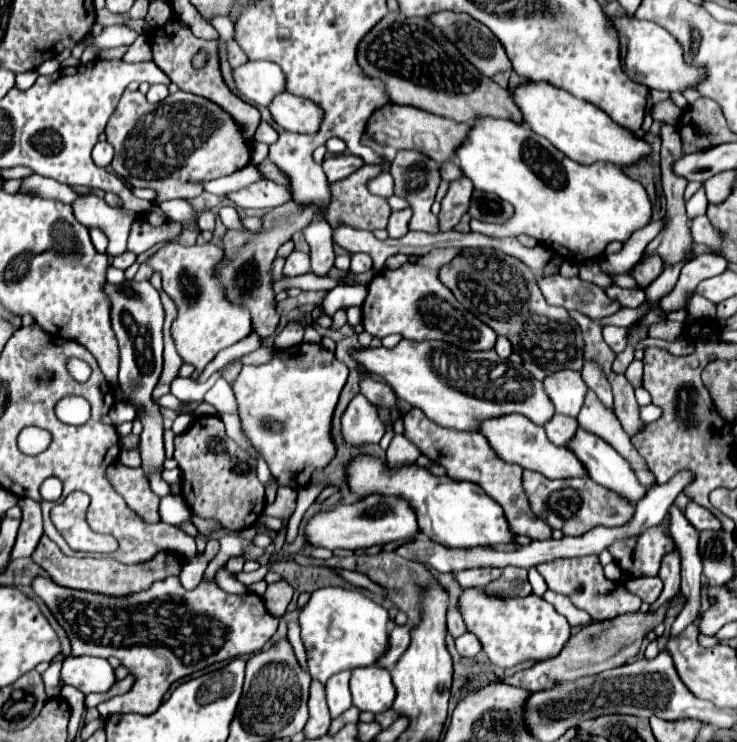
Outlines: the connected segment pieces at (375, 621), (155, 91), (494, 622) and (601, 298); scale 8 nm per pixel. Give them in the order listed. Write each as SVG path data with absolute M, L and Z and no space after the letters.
M323 587L313 591L299 611L299 627L307 651L309 673L321 683L343 669L375 665L375 661L385 653L389 639L387 611L363 593L341 587Z
M151 85L151 89L147 91L147 101L157 103L157 101L163 101L167 95L169 95L167 85Z
M469 587L461 589L455 601L465 619L467 631L479 639L483 651L497 667L515 667L529 659L549 659L561 651L571 635L567 619L559 615L553 605L533 593L527 597L499 597L485 593L485 589Z
M561 275L539 277L539 289L549 305L565 307L567 311L581 311L593 321L601 321L621 309L621 303L609 299L605 291L579 277L565 279Z

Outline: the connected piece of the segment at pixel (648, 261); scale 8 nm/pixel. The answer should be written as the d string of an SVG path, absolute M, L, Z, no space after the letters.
M643 255L641 261L629 269L629 275L637 281L637 287L645 289L649 283L653 283L653 279L657 279L661 271L663 271L663 263L659 255Z

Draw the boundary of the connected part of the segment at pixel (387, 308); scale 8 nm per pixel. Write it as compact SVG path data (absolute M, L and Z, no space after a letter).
M459 249L431 251L421 259L421 263L405 263L395 271L383 269L371 283L369 295L363 303L363 327L367 333L383 339L385 335L399 333L405 339L425 341L443 339L461 349L487 351L495 345L495 331L471 315L455 295L439 281L437 271L441 265L449 263Z

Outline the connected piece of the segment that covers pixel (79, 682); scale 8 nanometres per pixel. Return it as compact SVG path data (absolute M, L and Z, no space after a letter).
M67 657L63 661L63 681L89 693L105 693L117 681L107 659L99 657Z

